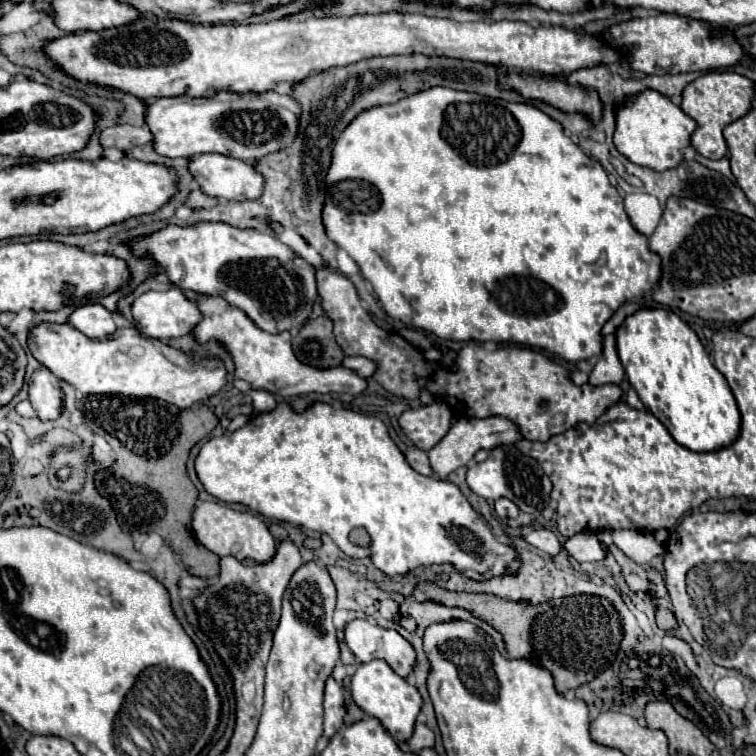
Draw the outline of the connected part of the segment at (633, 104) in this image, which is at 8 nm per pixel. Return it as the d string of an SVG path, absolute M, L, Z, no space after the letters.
M646 91L630 97L630 101L620 109L614 143L616 149L632 163L654 171L666 171L682 163L682 149L690 147L690 137L694 131L696 121L688 117L678 105L674 105L662 93Z

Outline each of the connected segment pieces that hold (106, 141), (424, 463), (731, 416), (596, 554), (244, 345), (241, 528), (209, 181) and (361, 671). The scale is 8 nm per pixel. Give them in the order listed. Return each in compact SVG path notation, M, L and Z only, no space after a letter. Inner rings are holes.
M116 125L100 133L100 141L104 147L120 147L132 149L138 145L146 145L152 141L152 131L148 127L132 127L132 125Z
M412 445L412 447L408 447L408 449L404 451L404 457L406 457L408 465L410 465L414 471L418 471L418 473L422 473L422 475L432 475L432 469L430 469L426 451L422 451L422 449L418 449L418 447Z
M640 309L618 329L618 355L648 411L690 451L718 451L740 435L740 411L726 377L710 363L698 335L672 311Z
M580 531L574 537L570 537L564 543L564 549L576 559L576 561L590 561L590 563L600 563L606 559L608 549L596 539L592 531Z
M204 297L198 299L198 307L202 309L204 319L196 325L194 333L200 343L206 339L218 339L222 341L228 351L234 357L236 363L236 377L248 381L254 389L264 389L280 397L300 397L308 393L348 393L348 395L358 395L366 391L368 381L360 377L356 371L338 367L338 369L314 369L308 365L302 365L296 355L292 353L290 333L278 333L270 335L262 329L258 329L240 309L230 307L224 299L220 297Z
M200 501L194 509L194 517L192 517L192 529L198 537L198 541L210 549L212 553L216 553L218 557L226 557L232 555L236 559L252 559L256 563L266 563L274 557L276 553L276 543L266 527L266 523L248 513L248 511L236 511L230 509L228 505L222 503L208 503L208 501Z
M218 153L198 155L198 157L192 157L190 171L196 183L200 185L200 189L210 197L222 197L222 199L232 199L232 201L254 201L264 191L264 177L260 171L256 171L256 165L234 159L234 157L226 157Z
M374 659L370 663L362 663L352 677L350 689L352 689L354 703L370 717L376 717L396 741L408 741L412 737L416 717L422 709L422 697L420 697L418 689L412 687L400 675L396 675L384 659Z

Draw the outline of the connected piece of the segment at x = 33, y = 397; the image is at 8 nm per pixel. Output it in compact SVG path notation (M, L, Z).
M46 367L34 371L28 383L28 395L40 421L54 421L60 417L62 413L60 381Z

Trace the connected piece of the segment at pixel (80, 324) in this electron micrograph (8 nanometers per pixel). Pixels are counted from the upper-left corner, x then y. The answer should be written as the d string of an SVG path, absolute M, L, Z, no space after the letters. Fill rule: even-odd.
M90 303L90 305L78 307L70 315L70 323L78 331L82 331L86 337L94 337L94 339L110 337L116 331L114 315L100 303Z

